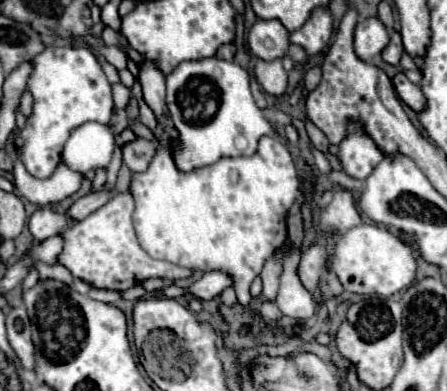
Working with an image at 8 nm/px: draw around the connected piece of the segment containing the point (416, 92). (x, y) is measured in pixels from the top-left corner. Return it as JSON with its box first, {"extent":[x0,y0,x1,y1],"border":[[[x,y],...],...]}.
{"extent":[392,72,426,112],"border":[[[398,72],[398,74],[394,76],[392,84],[394,84],[396,94],[400,96],[400,100],[402,100],[404,104],[408,104],[414,112],[422,112],[422,110],[426,108],[426,98],[424,98],[420,86],[412,84],[412,82],[406,78],[406,74]]]}

